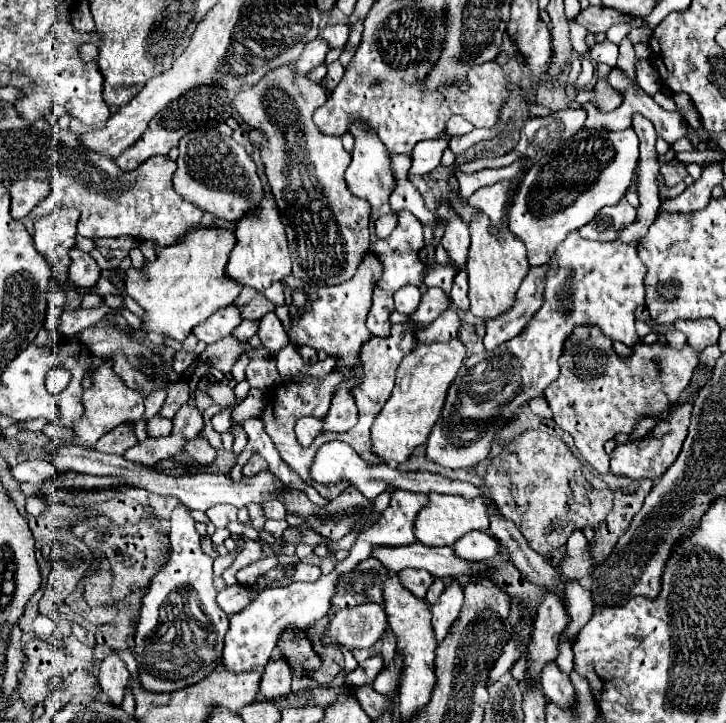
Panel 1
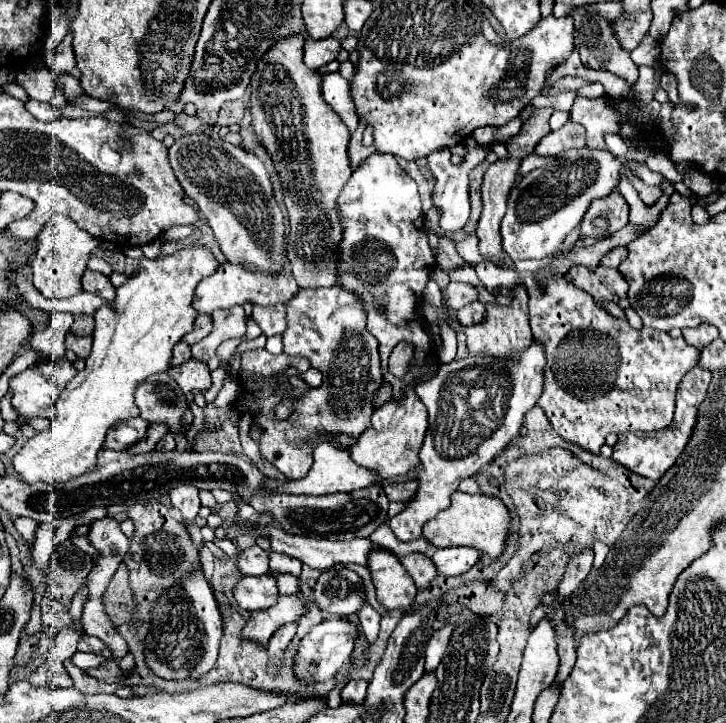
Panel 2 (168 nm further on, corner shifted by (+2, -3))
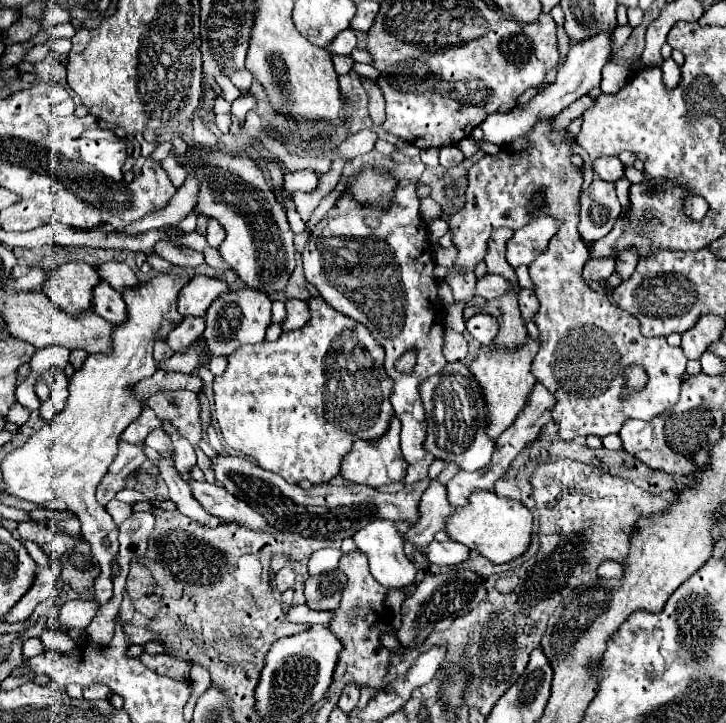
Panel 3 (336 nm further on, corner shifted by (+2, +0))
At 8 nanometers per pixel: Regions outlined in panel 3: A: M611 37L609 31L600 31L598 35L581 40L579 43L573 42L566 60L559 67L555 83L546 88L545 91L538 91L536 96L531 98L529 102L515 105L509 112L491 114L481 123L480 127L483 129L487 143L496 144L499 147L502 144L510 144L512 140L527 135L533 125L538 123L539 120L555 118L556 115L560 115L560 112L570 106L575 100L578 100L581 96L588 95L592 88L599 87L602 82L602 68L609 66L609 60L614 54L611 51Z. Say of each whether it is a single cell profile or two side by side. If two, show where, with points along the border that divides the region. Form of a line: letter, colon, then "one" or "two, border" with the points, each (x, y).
A: one

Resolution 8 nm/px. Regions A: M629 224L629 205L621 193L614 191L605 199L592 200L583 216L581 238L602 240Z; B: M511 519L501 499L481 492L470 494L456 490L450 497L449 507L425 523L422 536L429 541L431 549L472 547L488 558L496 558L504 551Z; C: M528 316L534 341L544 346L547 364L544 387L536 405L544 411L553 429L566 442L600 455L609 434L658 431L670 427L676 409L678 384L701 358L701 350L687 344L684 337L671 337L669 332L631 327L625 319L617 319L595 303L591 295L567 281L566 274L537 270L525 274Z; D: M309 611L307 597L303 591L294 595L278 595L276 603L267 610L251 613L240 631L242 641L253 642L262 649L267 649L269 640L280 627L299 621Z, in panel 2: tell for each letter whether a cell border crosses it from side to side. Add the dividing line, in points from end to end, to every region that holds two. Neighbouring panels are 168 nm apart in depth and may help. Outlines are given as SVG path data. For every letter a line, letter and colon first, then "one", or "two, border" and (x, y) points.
A: one
B: one
C: one
D: one

